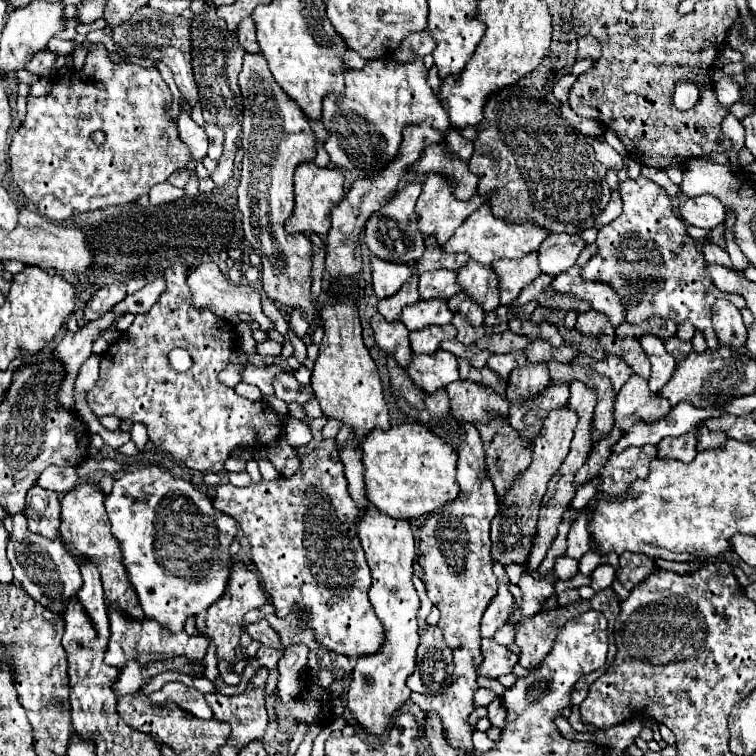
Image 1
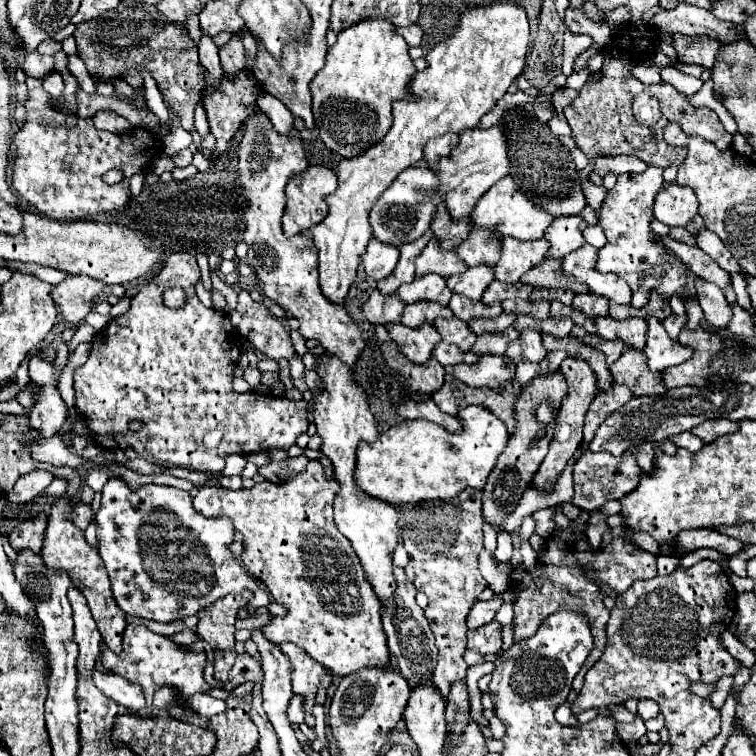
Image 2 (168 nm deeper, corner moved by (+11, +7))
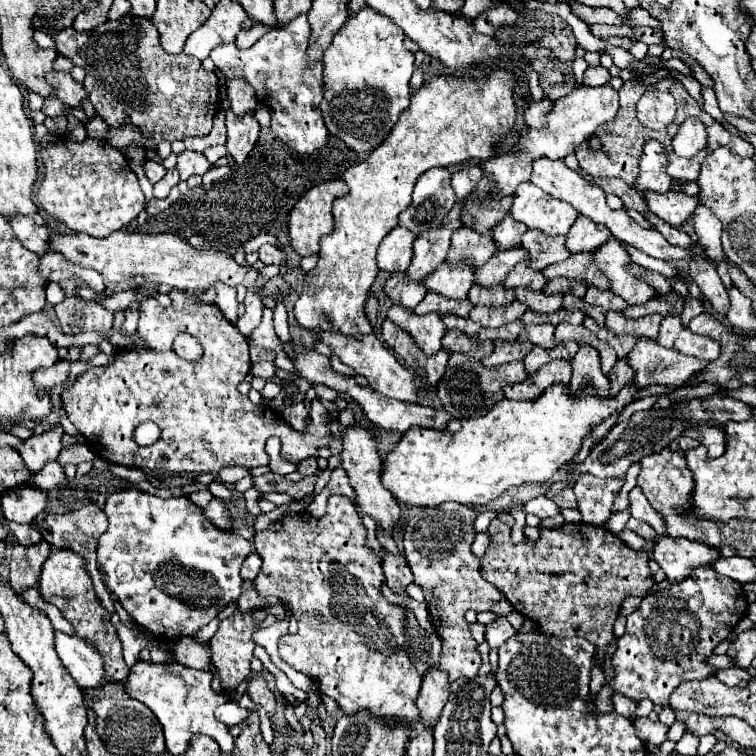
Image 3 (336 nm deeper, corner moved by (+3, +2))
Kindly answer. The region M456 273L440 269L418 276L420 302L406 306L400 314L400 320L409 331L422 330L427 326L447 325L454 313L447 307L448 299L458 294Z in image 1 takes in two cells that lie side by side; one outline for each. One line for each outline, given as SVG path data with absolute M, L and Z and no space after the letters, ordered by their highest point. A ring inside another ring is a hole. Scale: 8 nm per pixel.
M440 269L418 276L420 300L431 300L434 298L448 300L460 291L461 287L458 286L456 273L450 272L450 270Z
M439 298L420 300L403 308L400 320L409 331L422 330L433 325L447 325L454 315L450 307L447 307L447 302L448 300Z

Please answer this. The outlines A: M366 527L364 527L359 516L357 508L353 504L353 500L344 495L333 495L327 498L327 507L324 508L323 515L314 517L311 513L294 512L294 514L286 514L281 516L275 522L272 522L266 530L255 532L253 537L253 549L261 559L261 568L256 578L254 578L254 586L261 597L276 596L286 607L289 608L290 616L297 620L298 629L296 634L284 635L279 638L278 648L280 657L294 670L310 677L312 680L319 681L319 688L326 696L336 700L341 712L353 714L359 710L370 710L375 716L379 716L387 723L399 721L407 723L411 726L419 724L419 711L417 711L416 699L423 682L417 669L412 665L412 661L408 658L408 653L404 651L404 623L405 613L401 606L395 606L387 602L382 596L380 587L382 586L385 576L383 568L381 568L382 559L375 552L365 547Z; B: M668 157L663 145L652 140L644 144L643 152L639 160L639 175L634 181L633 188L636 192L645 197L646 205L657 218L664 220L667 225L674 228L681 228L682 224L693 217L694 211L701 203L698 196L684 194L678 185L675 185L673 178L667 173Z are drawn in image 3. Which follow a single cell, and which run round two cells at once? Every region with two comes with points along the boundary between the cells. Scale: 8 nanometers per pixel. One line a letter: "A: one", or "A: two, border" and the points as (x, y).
A: one
B: two, border (674, 185), (664, 192), (651, 191), (645, 197)

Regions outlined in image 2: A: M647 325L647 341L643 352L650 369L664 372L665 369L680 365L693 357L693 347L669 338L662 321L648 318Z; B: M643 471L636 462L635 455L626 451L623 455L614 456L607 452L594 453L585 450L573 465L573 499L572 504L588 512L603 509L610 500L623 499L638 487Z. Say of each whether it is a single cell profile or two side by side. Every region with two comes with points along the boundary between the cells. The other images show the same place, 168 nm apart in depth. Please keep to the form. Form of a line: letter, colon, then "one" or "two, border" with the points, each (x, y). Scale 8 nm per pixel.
A: one
B: one

